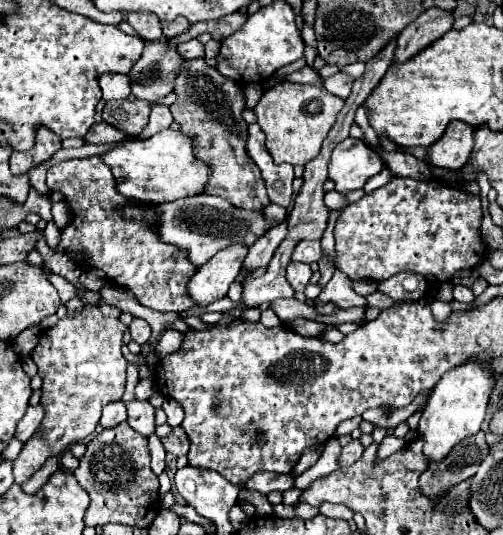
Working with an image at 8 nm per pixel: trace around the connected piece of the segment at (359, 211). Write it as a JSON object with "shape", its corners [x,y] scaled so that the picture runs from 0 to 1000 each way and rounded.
{"shape":[[[783,331],[771,346],[724,364],[716,376],[692,383],[664,424],[668,439],[668,503],[692,521],[763,525],[787,510],[819,507],[843,518],[867,518],[871,525],[895,525],[907,507],[938,503],[966,480],[966,462],[954,443],[954,368],[930,357],[911,357],[883,346],[875,335],[823,338]]]}

